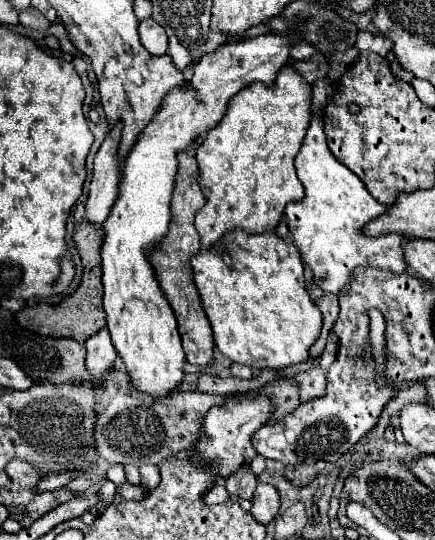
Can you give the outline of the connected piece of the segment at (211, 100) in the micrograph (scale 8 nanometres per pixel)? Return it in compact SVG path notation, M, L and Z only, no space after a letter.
M269 33L239 43L227 43L217 51L203 55L193 65L191 89L185 91L175 87L167 93L161 109L141 133L125 161L119 195L103 223L103 307L115 351L121 355L131 385L139 393L163 399L183 381L185 353L179 341L175 313L171 313L171 305L163 299L155 275L151 273L151 263L147 261L149 251L169 229L177 151L187 149L201 133L215 127L225 115L229 99L243 87L249 87L255 81L271 85L277 71L289 61L289 45L293 41L299 41L299 37L291 33Z

